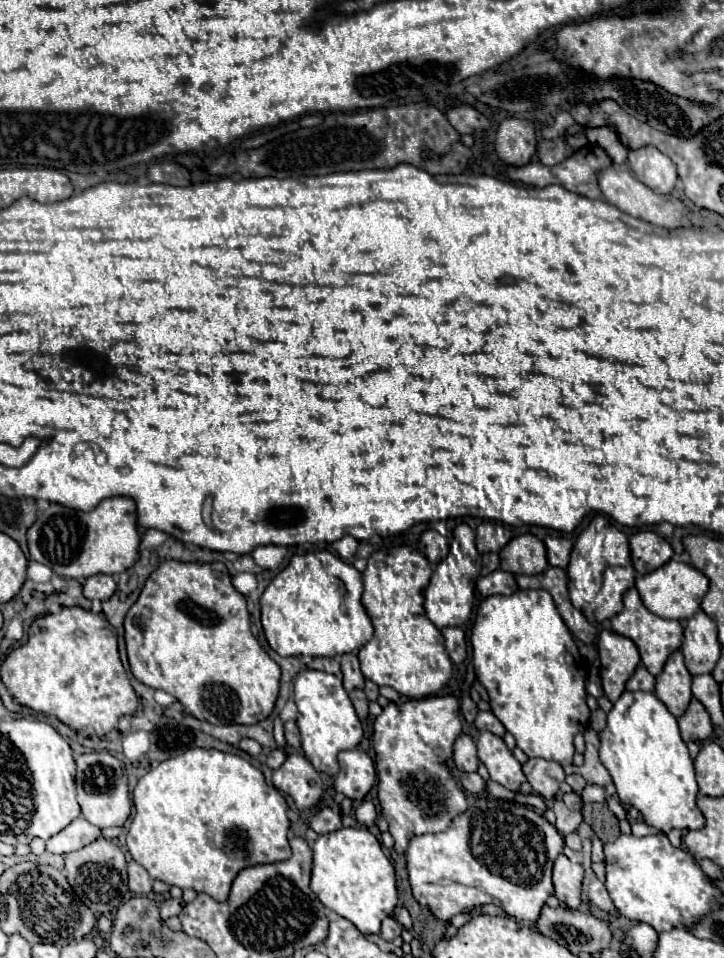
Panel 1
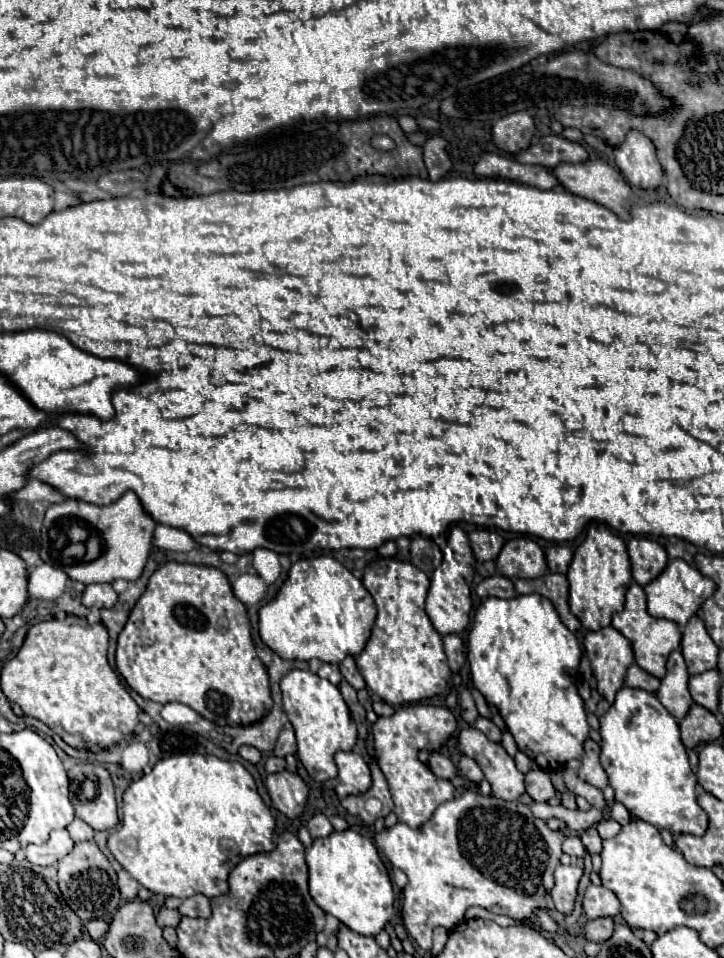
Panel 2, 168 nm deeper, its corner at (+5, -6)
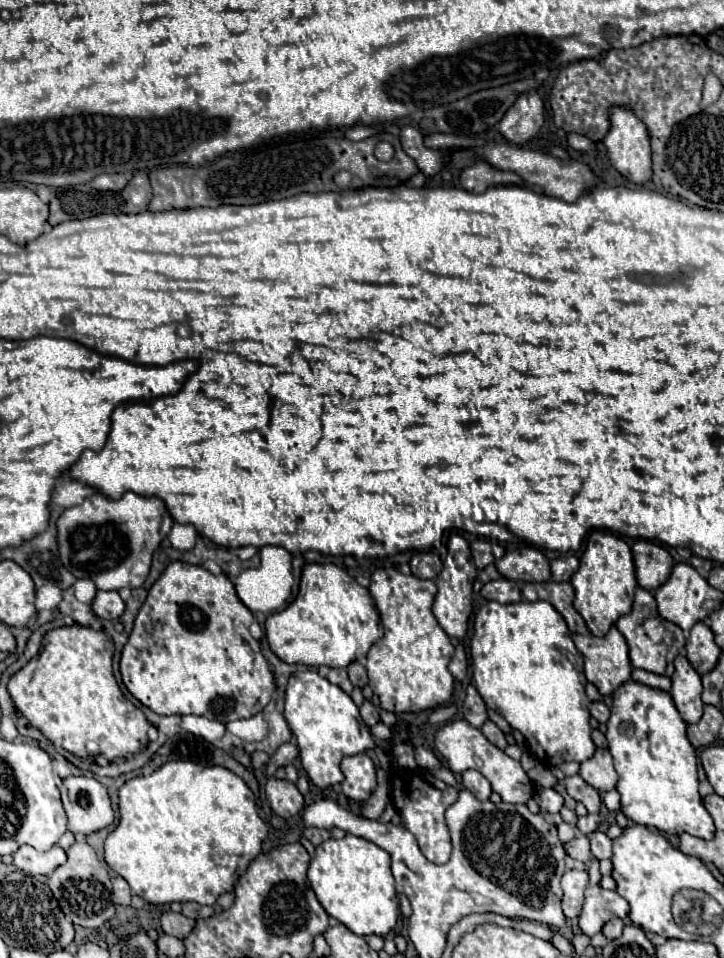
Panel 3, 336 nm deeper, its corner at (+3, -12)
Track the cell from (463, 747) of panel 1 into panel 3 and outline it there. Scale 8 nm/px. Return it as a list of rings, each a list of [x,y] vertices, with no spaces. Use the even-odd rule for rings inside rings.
[[[468,769],[468,771],[462,773],[462,785],[470,793],[474,793],[476,797],[480,797],[480,801],[486,801],[490,797],[490,793],[492,793],[488,779],[480,771],[474,771],[474,769]]]

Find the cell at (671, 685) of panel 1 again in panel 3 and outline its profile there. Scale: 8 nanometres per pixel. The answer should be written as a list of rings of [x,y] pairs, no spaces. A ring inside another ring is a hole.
[[[678,655],[674,659],[674,675],[672,675],[672,687],[670,687],[670,697],[674,699],[674,705],[682,719],[686,723],[696,723],[702,717],[702,685],[700,685],[700,675],[692,669],[690,661],[684,655]]]

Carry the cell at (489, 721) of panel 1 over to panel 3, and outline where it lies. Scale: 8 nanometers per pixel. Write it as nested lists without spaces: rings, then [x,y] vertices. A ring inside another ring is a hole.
[[[486,721],[480,731],[488,737],[488,741],[492,741],[492,745],[496,745],[498,749],[506,749],[506,737],[492,721]]]

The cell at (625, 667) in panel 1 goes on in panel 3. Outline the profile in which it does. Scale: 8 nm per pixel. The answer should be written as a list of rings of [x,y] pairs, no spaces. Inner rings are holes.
[[[616,627],[604,637],[574,635],[574,643],[584,655],[586,679],[594,683],[602,695],[612,695],[622,683],[630,681],[632,663],[628,645]]]

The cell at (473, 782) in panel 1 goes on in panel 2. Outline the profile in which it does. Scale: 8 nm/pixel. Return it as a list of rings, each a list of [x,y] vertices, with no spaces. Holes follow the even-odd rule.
[[[432,751],[430,757],[428,757],[428,767],[434,771],[434,775],[442,777],[442,779],[452,779],[456,775],[456,767],[452,765],[452,761],[438,753],[438,751]]]

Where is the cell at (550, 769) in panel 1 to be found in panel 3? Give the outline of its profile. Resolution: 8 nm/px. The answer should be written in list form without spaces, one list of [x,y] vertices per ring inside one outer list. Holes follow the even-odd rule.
[[[536,789],[534,801],[540,805],[542,811],[548,811],[548,813],[558,813],[564,805],[564,799],[554,789]]]

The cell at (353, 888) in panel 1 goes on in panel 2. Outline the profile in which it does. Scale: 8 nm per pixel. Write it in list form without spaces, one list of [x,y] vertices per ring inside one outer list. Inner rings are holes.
[[[354,829],[332,831],[306,851],[310,895],[316,905],[360,935],[378,935],[392,917],[394,891],[388,869],[372,839]]]

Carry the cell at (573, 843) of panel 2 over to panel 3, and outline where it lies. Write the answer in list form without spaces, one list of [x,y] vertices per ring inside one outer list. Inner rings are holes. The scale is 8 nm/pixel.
[[[586,835],[574,837],[574,839],[568,841],[564,847],[566,847],[566,853],[568,853],[572,859],[576,859],[576,861],[586,863],[586,861],[592,857],[592,853],[590,853],[590,843],[588,843],[588,837],[586,837]]]

